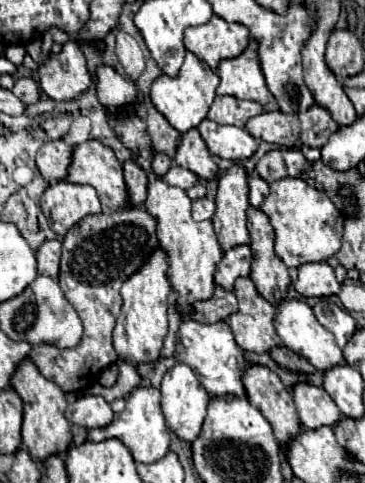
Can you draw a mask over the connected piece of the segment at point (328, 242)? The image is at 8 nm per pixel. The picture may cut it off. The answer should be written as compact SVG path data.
M279 179L271 183L271 193L261 205L275 229L275 253L289 267L297 269L303 263L323 263L341 249L343 213L335 207L327 193L311 187L303 179Z

